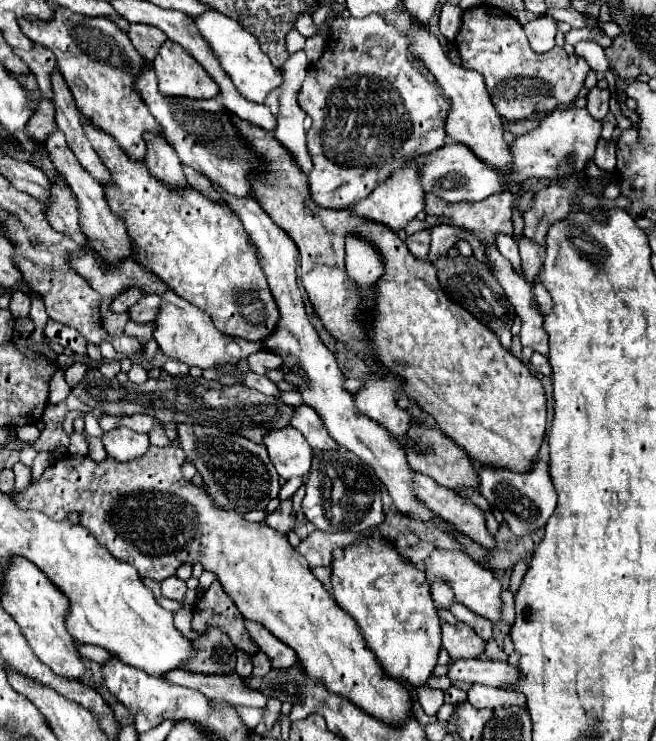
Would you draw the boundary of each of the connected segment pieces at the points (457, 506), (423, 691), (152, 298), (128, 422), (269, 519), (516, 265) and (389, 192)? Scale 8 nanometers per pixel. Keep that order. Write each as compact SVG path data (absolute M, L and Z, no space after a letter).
M420 472L414 474L414 480L416 480L416 496L420 496L420 500L428 504L428 508L440 512L440 516L444 514L444 518L450 520L460 532L464 532L484 548L488 550L496 548L496 540L488 532L484 514L476 504L464 500L462 496L458 496L448 488L440 488L440 484L436 484L432 478Z
M428 686L418 688L416 690L416 698L418 698L418 702L420 702L420 706L422 706L422 710L426 714L438 714L438 710L444 704L444 692L428 688Z
M148 294L144 298L138 300L138 304L134 304L128 314L130 314L130 320L134 322L152 322L156 320L158 312L160 312L160 304L162 304L162 296L160 294Z
M132 414L132 416L122 416L120 422L118 422L118 428L120 426L126 426L134 432L148 432L154 424L160 424L158 420L152 420L152 416L144 416L144 414Z
M290 500L280 502L280 506L272 514L266 516L264 524L278 530L278 532L282 532L282 534L288 534L296 524L296 514L292 510L292 502Z
M500 234L498 236L498 240L496 240L496 244L498 244L498 250L500 250L500 254L512 264L512 268L514 268L514 272L518 274L518 276L522 276L524 278L524 270L522 270L522 260L520 260L520 254L518 254L518 244L516 244L516 240L512 238L512 236L506 236L506 234Z
M406 162L400 168L396 168L384 182L380 182L370 196L364 200L358 200L356 204L350 206L350 212L354 212L360 218L378 222L392 232L400 232L412 218L416 218L424 210L424 188L420 184L420 168L416 162Z

